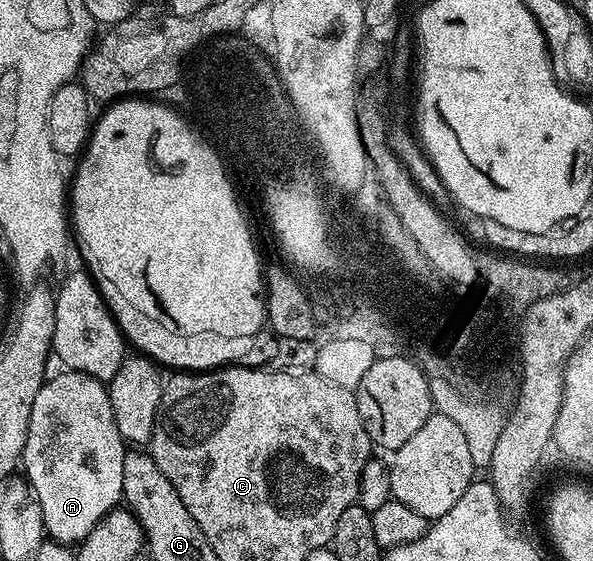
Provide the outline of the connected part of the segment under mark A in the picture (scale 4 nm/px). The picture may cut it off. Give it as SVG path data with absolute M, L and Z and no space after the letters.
M68 369L62 375L46 378L45 384L35 393L35 405L31 405L31 425L25 448L21 454L24 478L33 496L39 501L45 534L54 543L77 545L88 537L101 518L112 511L123 499L123 457L127 444L115 425L115 413L111 413L109 388L102 380Z

